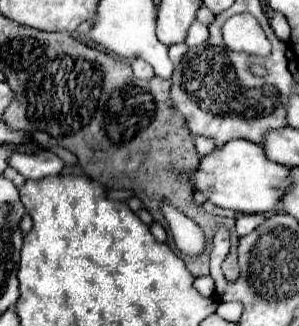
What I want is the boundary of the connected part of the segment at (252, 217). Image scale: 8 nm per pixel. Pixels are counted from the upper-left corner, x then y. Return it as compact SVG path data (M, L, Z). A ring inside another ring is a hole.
M245 214L245 216L241 216L241 218L237 218L237 234L245 236L251 230L255 230L261 222L263 222L263 216L259 216L259 214Z

